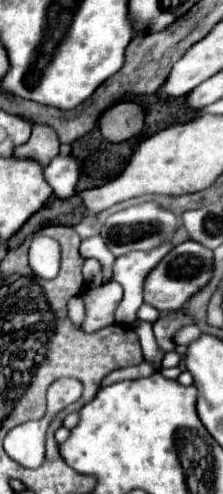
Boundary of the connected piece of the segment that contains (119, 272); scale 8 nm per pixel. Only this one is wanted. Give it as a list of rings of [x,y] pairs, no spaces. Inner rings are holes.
[[[168,239],[154,247],[152,251],[130,251],[122,255],[114,263],[114,281],[118,281],[124,289],[124,299],[116,309],[116,323],[118,325],[132,325],[136,321],[136,311],[142,305],[142,283],[148,271],[152,271],[158,261],[174,247]]]

